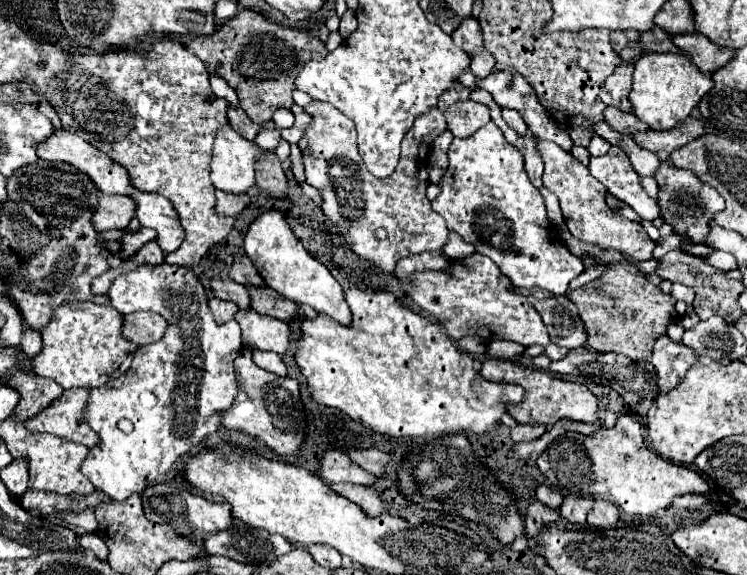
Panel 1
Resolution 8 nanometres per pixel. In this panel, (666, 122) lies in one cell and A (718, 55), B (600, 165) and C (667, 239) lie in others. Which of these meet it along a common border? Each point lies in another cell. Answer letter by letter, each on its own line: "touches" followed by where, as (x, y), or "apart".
A: touches (694, 64)
B: apart
C: apart

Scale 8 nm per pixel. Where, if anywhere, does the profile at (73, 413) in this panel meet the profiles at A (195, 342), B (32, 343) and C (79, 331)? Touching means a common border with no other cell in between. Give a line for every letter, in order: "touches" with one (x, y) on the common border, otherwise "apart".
A: touches (87, 421)
B: apart
C: touches (78, 387)

